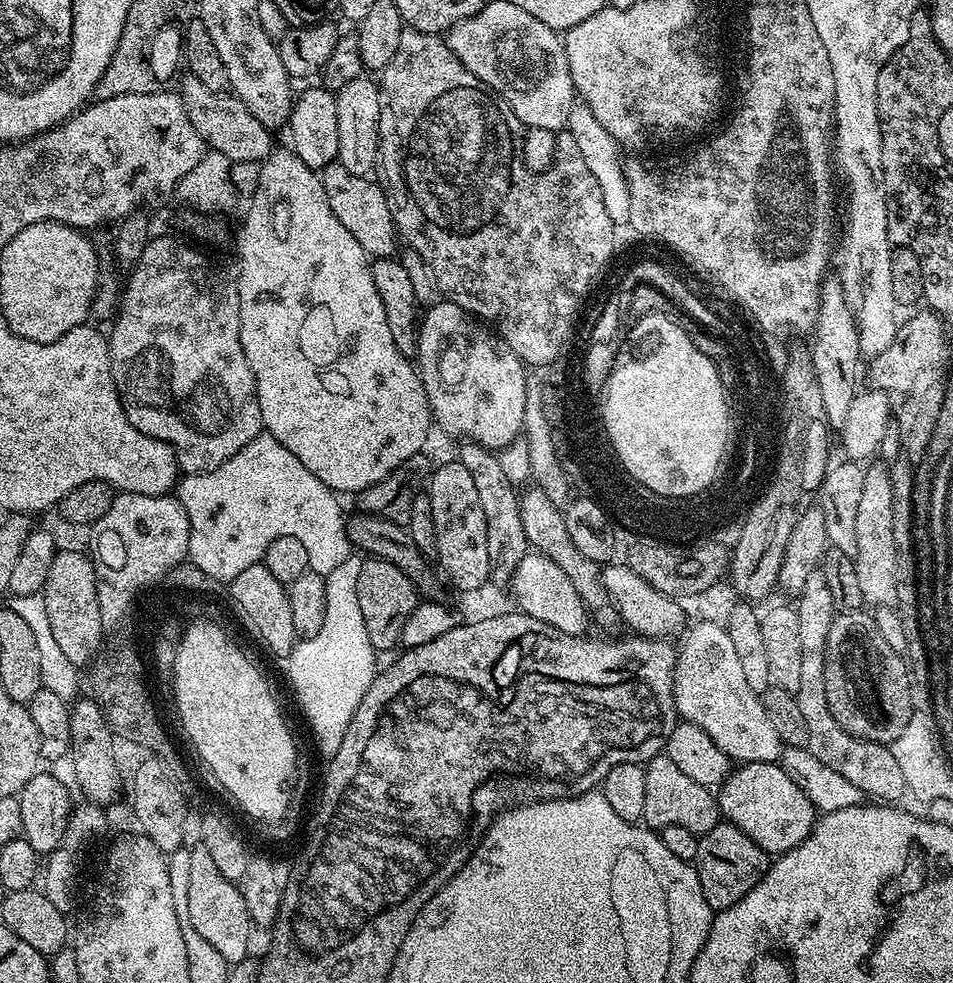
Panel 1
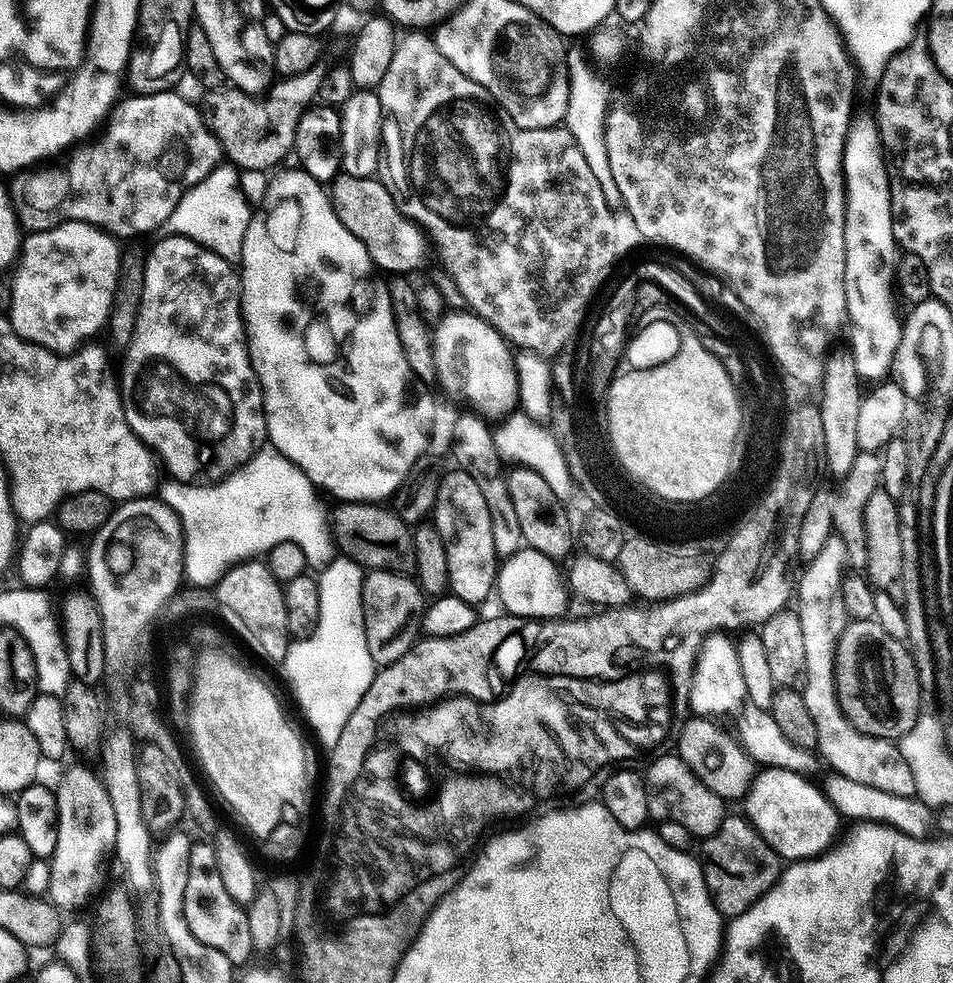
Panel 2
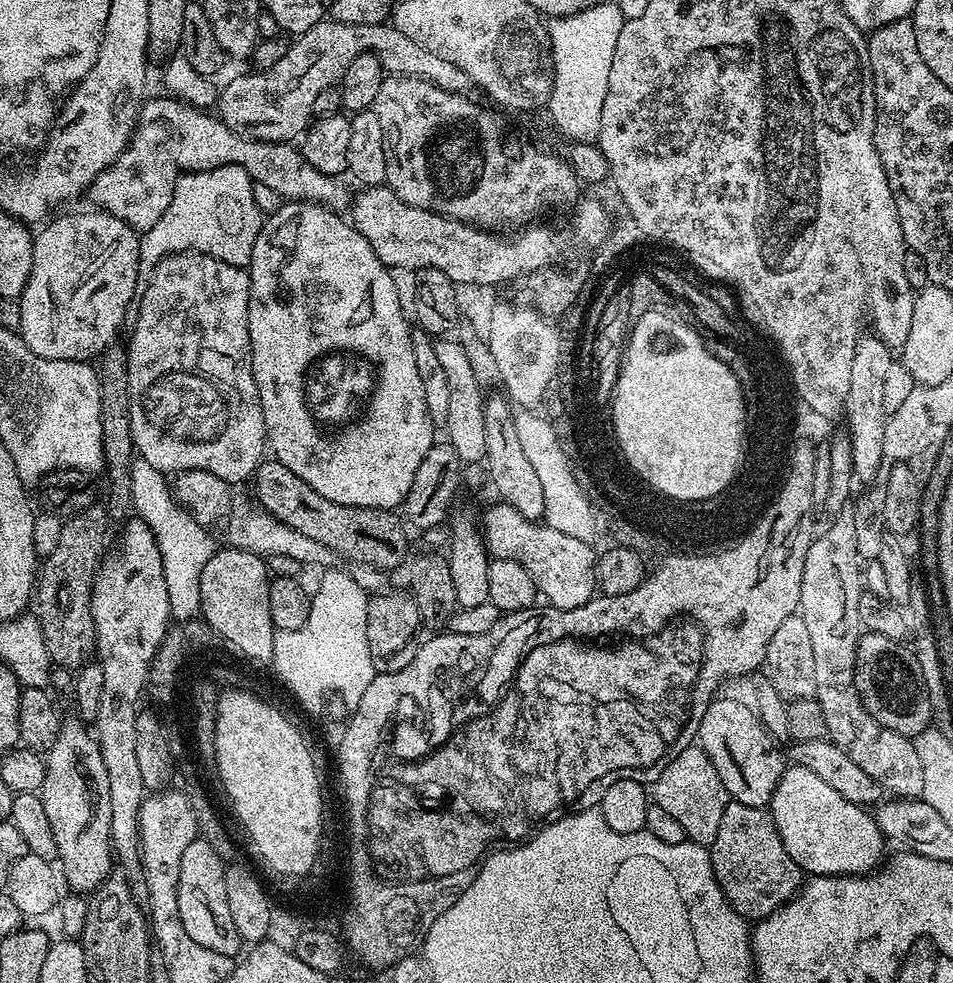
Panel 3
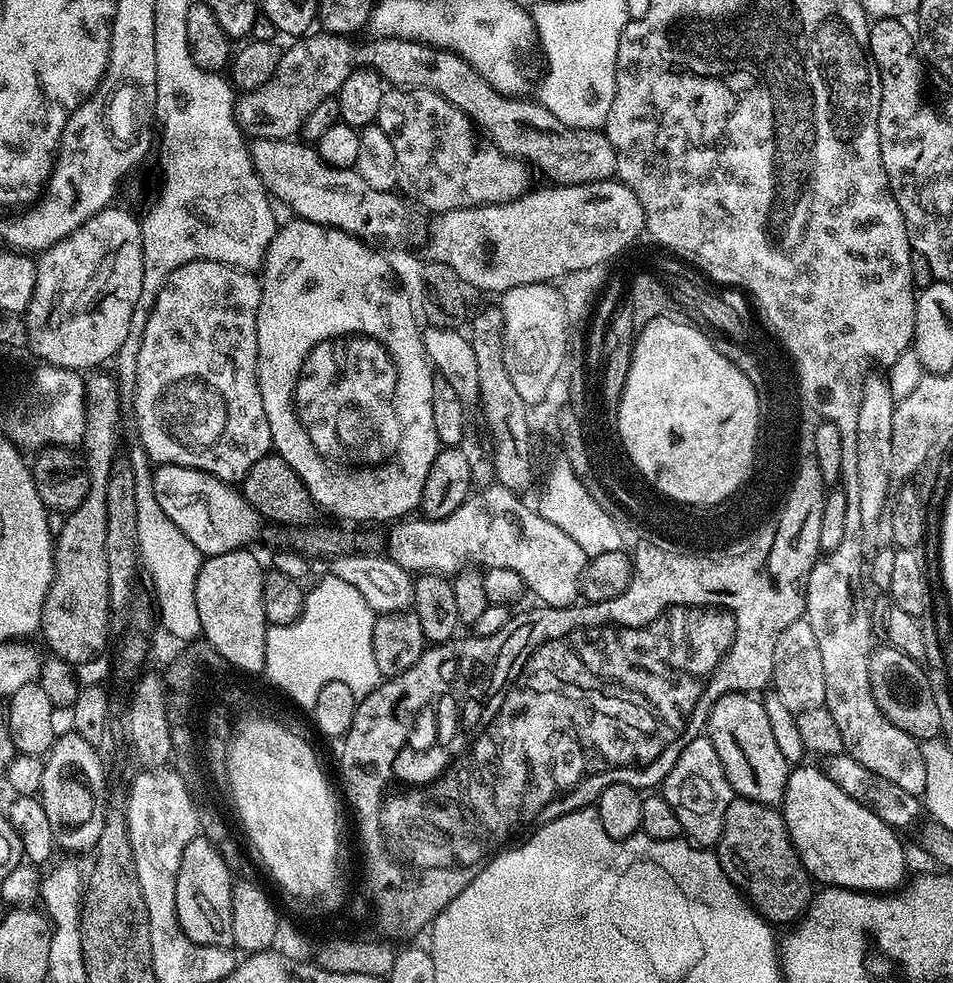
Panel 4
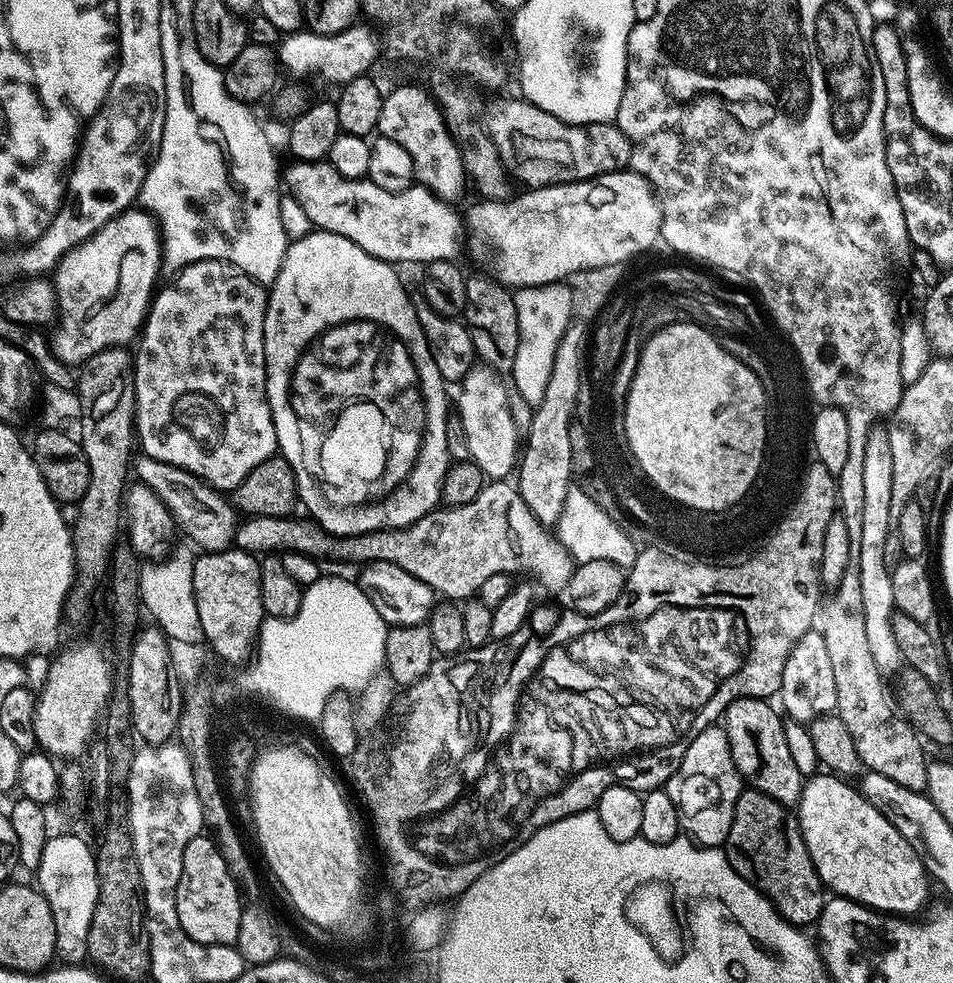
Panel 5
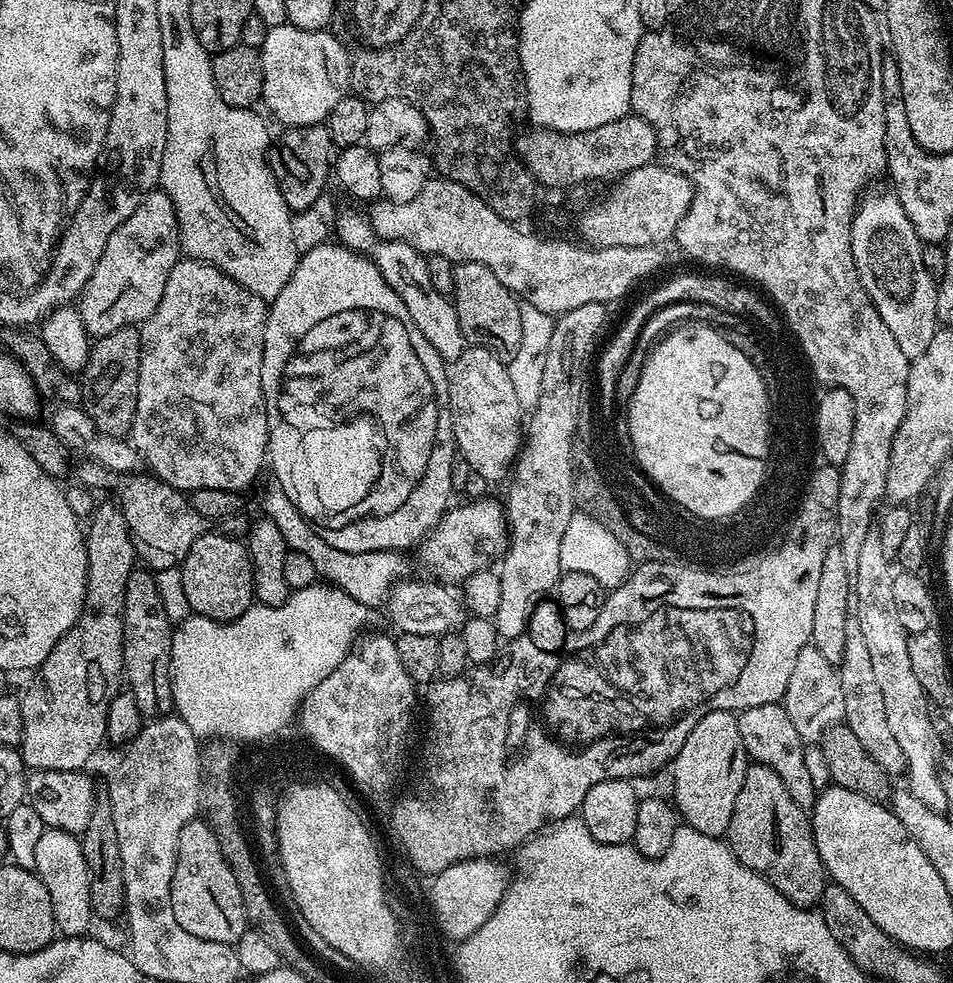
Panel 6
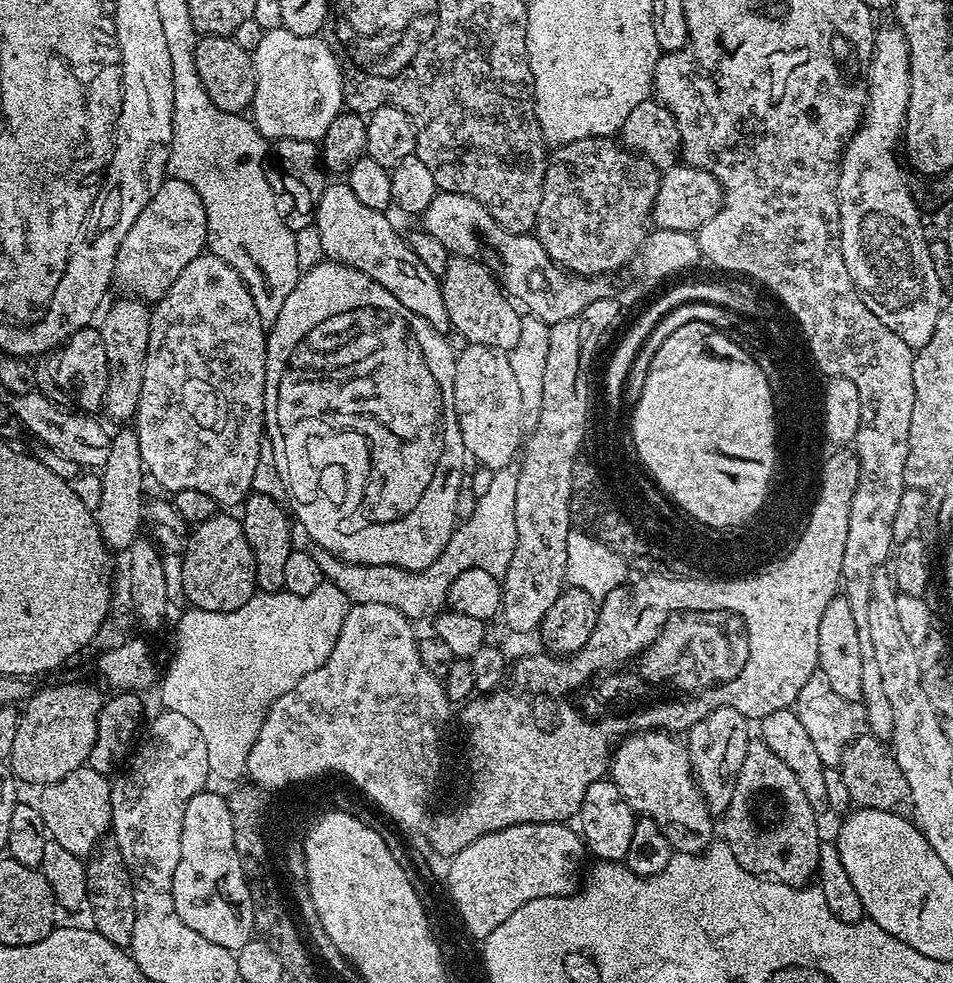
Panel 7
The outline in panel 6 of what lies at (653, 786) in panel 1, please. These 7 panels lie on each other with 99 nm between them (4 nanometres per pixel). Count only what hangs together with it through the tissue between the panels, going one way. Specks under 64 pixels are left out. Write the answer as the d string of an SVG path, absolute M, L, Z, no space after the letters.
M707 712L690 730L690 738L682 742L675 760L670 765L672 771L672 796L679 819L698 834L727 837L730 826L730 814L734 814L734 802L738 799L738 790L742 790L742 778L746 774L750 757L744 750L742 734L738 730L738 716L735 712Z

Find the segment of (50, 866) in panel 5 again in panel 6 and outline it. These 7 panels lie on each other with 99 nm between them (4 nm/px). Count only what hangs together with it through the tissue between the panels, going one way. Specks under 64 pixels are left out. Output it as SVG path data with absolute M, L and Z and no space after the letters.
M45 827L34 854L35 873L50 894L50 906L54 906L54 922L57 933L64 938L80 938L94 924L90 902L90 874L80 840L71 832Z

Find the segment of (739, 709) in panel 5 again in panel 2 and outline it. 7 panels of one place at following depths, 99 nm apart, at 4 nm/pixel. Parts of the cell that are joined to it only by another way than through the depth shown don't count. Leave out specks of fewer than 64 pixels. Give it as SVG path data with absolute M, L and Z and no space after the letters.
M693 715L684 723L682 734L678 737L678 754L694 770L700 781L725 802L743 801L748 795L753 780L758 775L758 765L746 751L735 735L732 736L715 719Z

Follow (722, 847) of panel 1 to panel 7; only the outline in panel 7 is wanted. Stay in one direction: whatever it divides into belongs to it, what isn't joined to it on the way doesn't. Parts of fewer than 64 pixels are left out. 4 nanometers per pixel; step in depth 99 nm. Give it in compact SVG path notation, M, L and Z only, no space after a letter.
M759 738L749 739L746 758L736 775L730 804L722 814L723 843L730 846L738 866L766 880L803 888L817 875L820 867L820 828L816 825L817 809L810 806L794 770Z

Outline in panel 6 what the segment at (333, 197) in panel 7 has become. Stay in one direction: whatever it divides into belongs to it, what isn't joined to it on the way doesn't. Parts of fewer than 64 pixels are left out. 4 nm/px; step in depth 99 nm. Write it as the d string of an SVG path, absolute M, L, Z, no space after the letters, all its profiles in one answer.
M344 212L337 220L334 220L334 236L344 247L351 252L359 252L362 256L367 256L375 264L382 274L382 278L402 298L402 302L408 311L408 319L422 330L422 338L442 354L446 362L453 362L459 358L466 347L466 338L462 334L462 326L458 326L458 314L456 305L451 299L443 296L434 290L433 283L430 282L430 275L427 269L427 259L418 251L411 248L404 240L381 240L372 228L371 219L360 216L351 216Z

